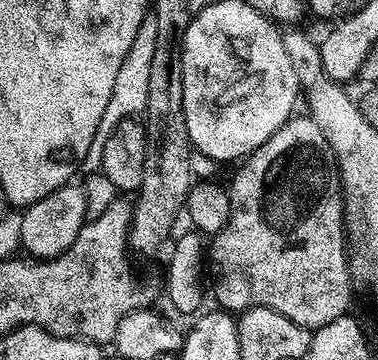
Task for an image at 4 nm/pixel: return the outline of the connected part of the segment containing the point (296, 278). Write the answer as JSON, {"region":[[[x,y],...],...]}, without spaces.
{"region":[[[309,115],[298,116],[291,116],[290,120],[283,123],[260,148],[241,162],[242,167],[235,175],[234,182],[228,185],[231,213],[224,228],[214,234],[208,245],[208,269],[210,273],[214,272],[214,297],[222,304],[219,306],[223,310],[241,311],[254,305],[263,305],[272,311],[280,311],[280,315],[292,319],[292,323],[296,323],[301,329],[313,331],[324,327],[324,323],[332,323],[332,319],[340,319],[351,312],[350,265],[346,262],[346,221],[342,218],[344,194],[342,178],[338,175],[338,163],[334,160],[334,152],[330,149],[328,139],[324,139],[314,118]]]}

